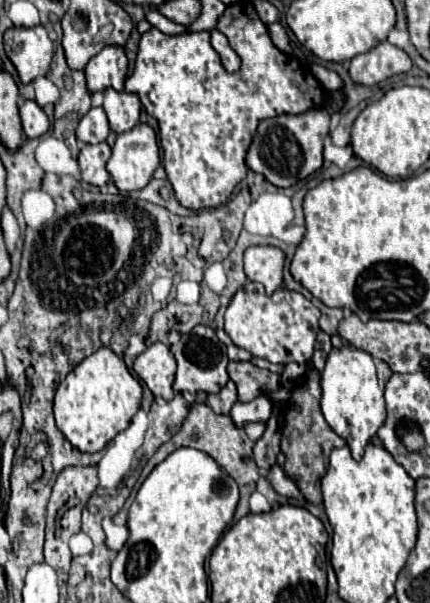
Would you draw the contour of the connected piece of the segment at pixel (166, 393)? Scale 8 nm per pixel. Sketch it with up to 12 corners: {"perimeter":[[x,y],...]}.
{"perimeter":[[152,343],[134,371],[154,397],[174,397],[176,359],[164,343]]}

